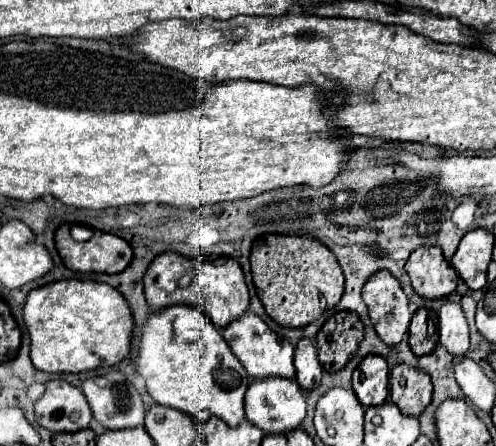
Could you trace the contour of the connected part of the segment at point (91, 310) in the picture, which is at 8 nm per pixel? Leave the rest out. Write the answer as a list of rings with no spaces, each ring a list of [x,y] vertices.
[[[70,278],[34,288],[24,304],[24,324],[30,334],[32,364],[38,370],[56,374],[56,372],[86,372],[100,366],[114,366],[120,360],[124,360],[130,350],[134,322],[130,316],[130,308],[126,308],[126,302],[122,300],[122,296],[118,296],[118,292],[112,286],[86,278],[82,280]]]

